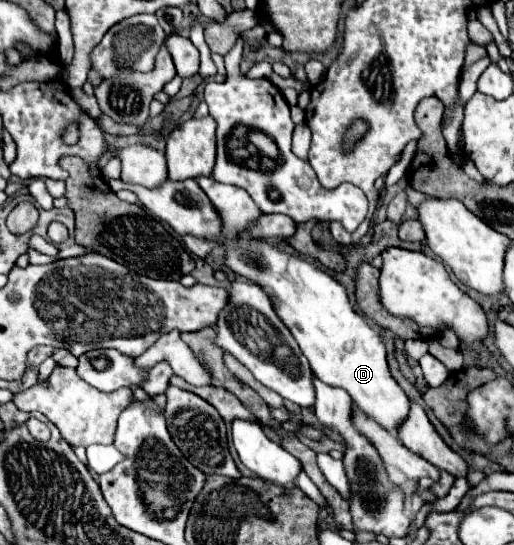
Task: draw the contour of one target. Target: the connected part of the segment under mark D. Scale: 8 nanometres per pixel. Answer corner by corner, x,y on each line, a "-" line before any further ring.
198,177
196,181
210,197
210,203
218,207
222,233
218,235
216,243
226,249
224,265
236,275
260,285
268,293
274,311
298,341
314,375
320,381
346,389
352,401
368,417
372,417
376,423
382,423
382,427
390,433
396,433
396,427
408,415
410,399
388,371
386,347
380,335
368,325
366,317
354,311
346,289
330,273
318,269
302,257
288,255
268,243
258,247
252,245
252,239
244,241
242,237
234,237
238,231
248,231
248,227
258,221
262,215
258,205
240,187
218,183
212,177

